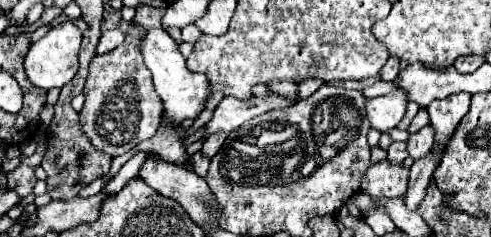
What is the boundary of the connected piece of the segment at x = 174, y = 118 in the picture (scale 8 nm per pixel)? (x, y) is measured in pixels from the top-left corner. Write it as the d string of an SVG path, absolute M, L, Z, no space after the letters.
M151 28L145 36L145 44L143 44L143 58L147 68L153 72L153 82L155 82L155 90L163 102L163 122L157 130L157 134L145 142L141 142L139 146L135 146L133 150L113 159L109 174L102 178L112 178L116 176L121 167L131 159L138 151L147 150L153 152L157 156L161 156L165 162L171 164L187 164L191 160L191 156L187 154L187 146L185 146L185 136L183 136L183 122L185 120L195 120L203 108L207 98L211 96L211 84L207 80L205 74L201 72L191 72L187 68L187 62L183 58L183 54L177 48L177 42L163 30L163 28Z

